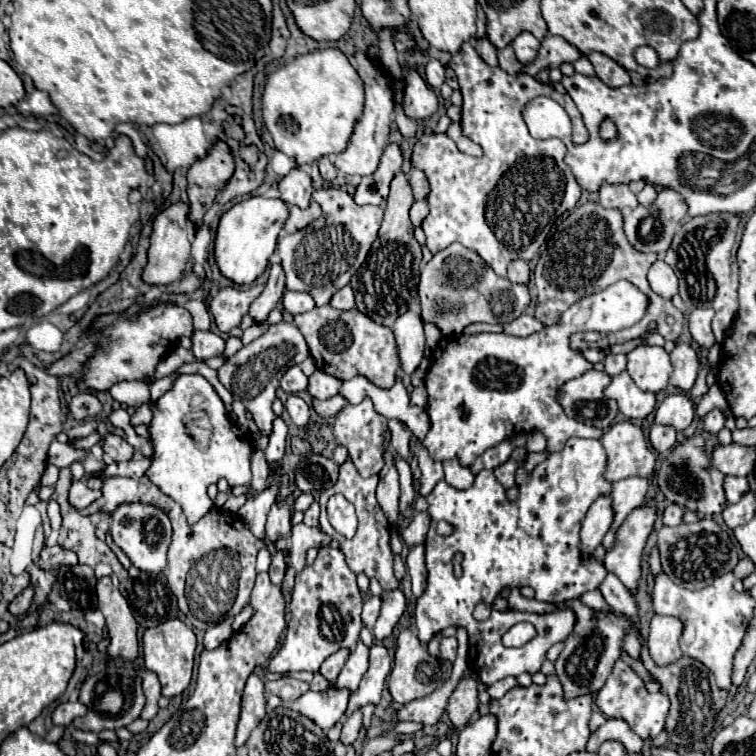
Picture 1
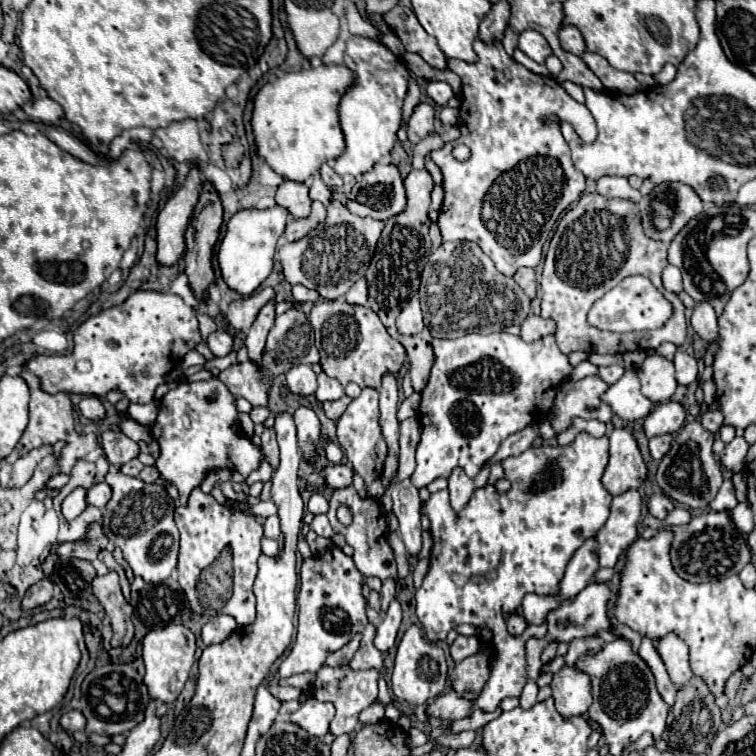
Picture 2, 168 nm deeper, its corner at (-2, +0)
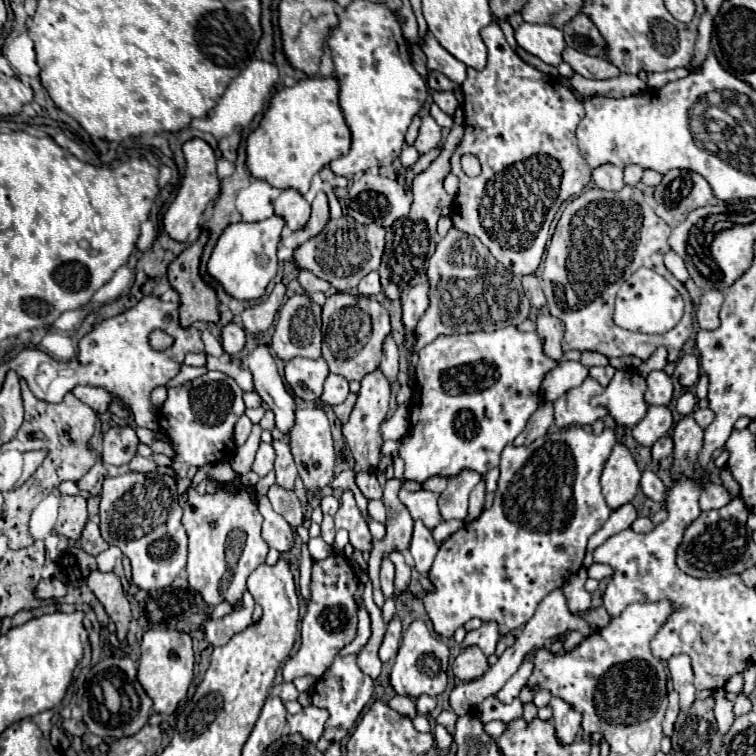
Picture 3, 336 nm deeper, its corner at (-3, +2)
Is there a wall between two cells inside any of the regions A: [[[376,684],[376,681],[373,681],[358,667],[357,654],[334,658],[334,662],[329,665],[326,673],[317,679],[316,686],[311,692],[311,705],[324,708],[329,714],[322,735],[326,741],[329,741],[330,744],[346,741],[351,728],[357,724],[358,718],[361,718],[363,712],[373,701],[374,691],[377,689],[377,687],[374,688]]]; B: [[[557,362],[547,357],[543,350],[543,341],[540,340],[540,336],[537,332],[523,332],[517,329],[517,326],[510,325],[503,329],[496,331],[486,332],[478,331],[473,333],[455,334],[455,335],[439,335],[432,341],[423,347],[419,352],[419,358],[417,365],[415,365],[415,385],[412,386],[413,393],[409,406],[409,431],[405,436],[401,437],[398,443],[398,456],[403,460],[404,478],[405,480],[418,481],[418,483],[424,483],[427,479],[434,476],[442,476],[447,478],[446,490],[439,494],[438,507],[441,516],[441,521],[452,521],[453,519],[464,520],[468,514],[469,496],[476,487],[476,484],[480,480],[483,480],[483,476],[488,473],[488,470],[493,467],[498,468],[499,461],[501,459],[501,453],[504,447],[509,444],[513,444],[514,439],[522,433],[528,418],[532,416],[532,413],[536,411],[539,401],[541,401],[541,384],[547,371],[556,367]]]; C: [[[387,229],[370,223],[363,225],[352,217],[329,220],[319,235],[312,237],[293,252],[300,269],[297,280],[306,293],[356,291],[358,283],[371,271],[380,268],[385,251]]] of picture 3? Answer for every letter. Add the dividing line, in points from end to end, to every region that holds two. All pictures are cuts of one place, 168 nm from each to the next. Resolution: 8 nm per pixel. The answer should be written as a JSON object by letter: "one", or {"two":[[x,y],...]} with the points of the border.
{"A":"one","B":{"two":[[483,475],[476,470],[465,469],[447,478]]},"C":{"two":[[300,270],[308,268],[326,280],[332,290]]}}

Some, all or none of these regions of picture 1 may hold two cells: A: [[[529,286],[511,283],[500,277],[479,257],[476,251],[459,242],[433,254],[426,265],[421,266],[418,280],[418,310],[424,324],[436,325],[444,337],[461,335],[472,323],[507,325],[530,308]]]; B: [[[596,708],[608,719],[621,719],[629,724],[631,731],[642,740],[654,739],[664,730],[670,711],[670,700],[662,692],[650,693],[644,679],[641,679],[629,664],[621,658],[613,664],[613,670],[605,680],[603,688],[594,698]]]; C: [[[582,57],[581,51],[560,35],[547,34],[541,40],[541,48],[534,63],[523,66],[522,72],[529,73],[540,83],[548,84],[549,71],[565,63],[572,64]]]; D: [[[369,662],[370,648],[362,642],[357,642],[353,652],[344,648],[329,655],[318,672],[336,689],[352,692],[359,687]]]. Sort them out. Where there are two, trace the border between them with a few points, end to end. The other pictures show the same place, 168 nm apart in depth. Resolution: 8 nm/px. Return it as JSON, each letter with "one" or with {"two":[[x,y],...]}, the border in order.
{"A":"one","B":"one","C":"one","D":{"two":[[350,652],[336,676],[334,684]]}}

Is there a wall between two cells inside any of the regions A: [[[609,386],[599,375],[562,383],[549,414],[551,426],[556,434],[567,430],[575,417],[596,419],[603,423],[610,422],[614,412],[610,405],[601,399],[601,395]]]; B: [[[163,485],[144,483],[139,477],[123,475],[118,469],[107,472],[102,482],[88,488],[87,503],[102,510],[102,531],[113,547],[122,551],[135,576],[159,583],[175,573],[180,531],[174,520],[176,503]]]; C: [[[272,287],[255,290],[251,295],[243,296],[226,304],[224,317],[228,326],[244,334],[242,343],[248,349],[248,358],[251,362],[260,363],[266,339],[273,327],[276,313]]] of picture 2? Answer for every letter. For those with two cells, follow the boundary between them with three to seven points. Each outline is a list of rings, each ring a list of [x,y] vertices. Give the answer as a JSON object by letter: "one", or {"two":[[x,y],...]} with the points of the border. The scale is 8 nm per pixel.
{"A":"one","B":{"two":[[104,479],[110,487],[111,495],[103,510]]},"C":{"two":[[273,298],[258,312],[244,334]]}}

